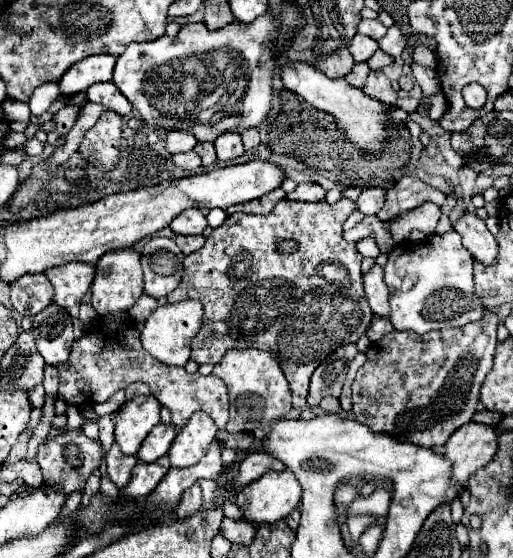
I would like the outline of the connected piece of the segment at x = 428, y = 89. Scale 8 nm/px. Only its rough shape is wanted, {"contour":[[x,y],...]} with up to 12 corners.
{"contour":[[412,62],[412,76],[424,98],[440,92],[436,72]]}

